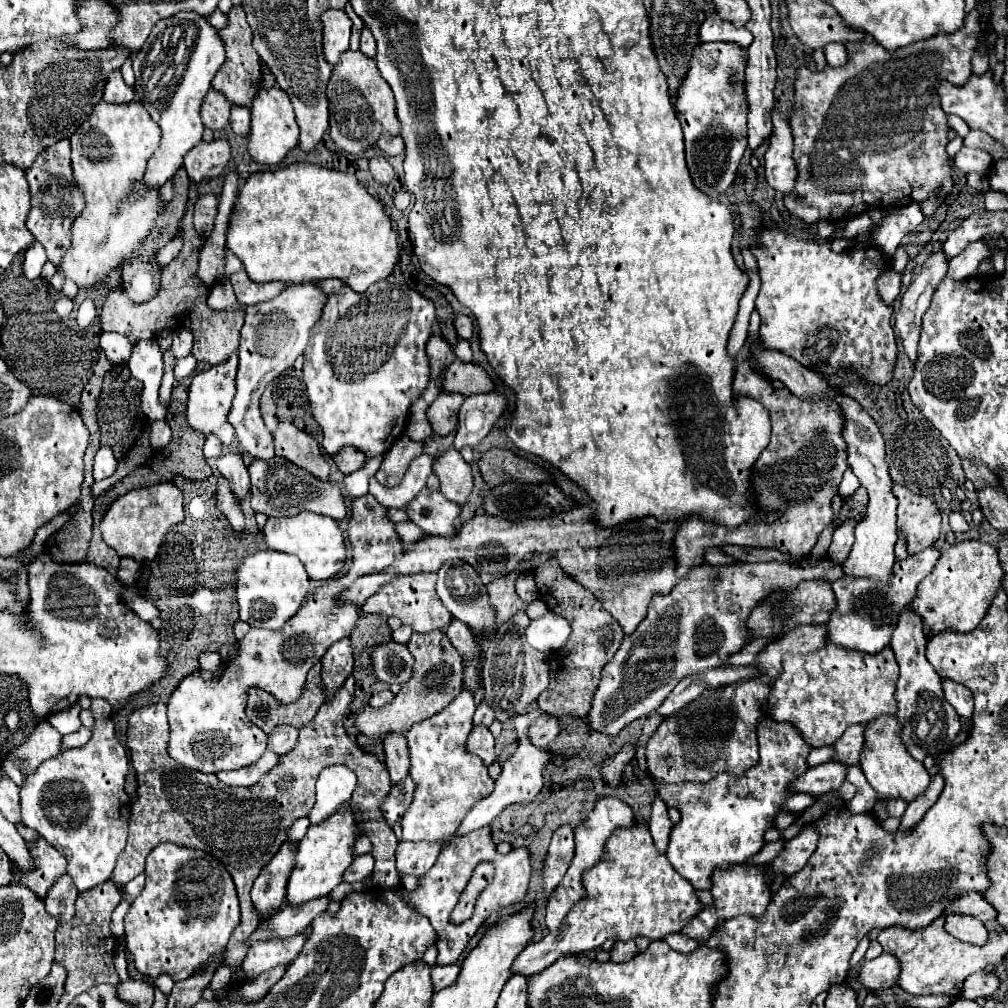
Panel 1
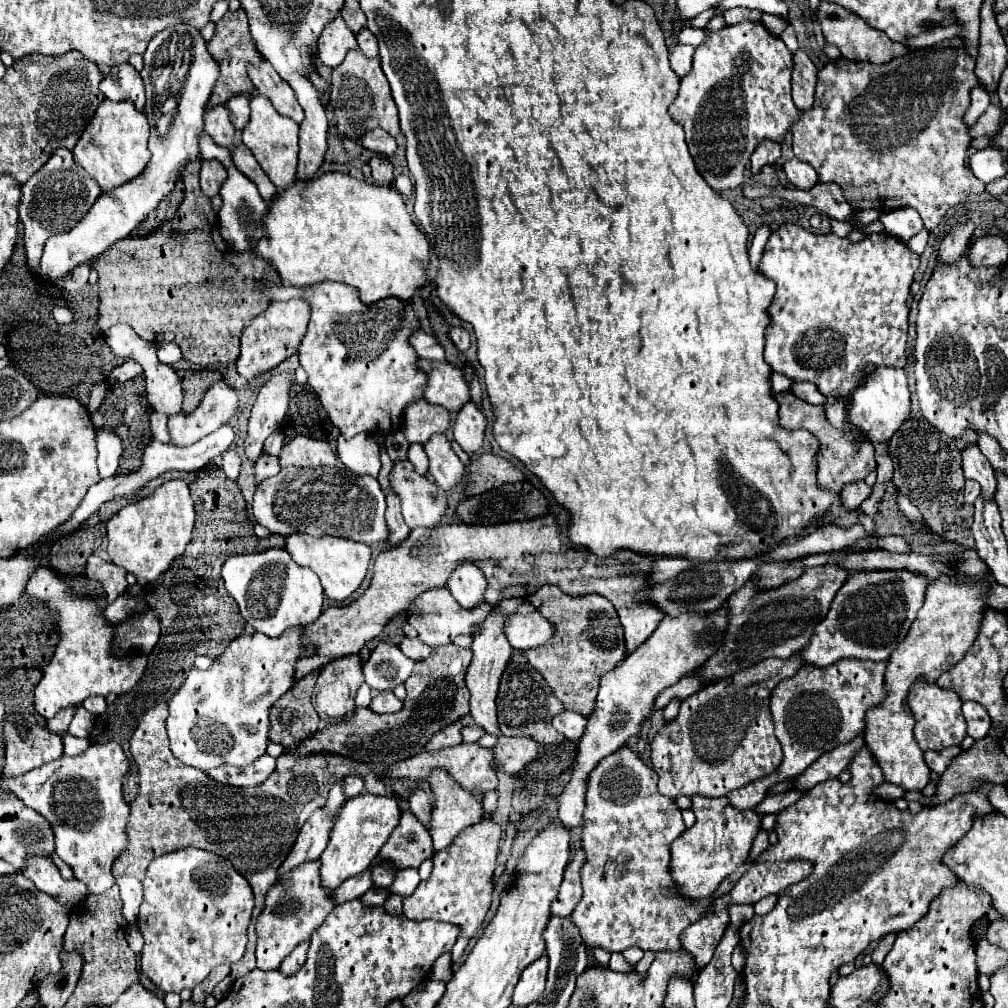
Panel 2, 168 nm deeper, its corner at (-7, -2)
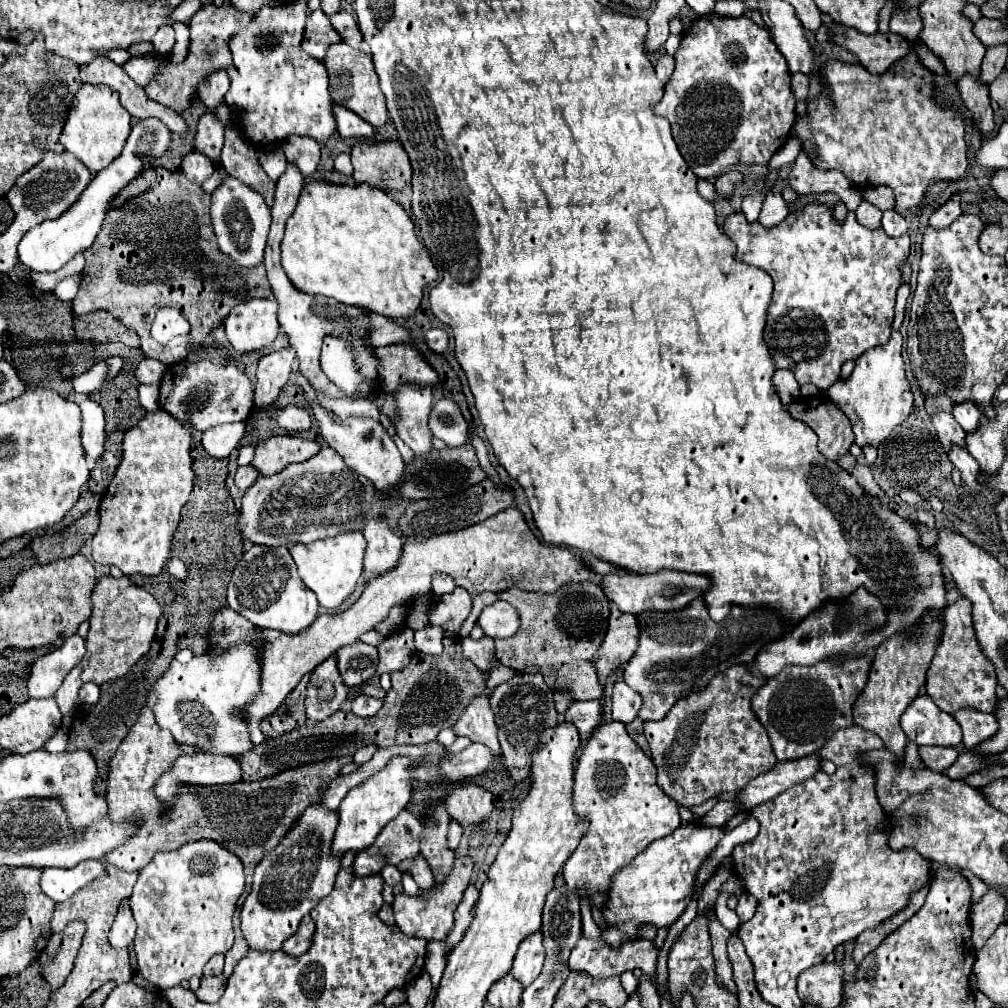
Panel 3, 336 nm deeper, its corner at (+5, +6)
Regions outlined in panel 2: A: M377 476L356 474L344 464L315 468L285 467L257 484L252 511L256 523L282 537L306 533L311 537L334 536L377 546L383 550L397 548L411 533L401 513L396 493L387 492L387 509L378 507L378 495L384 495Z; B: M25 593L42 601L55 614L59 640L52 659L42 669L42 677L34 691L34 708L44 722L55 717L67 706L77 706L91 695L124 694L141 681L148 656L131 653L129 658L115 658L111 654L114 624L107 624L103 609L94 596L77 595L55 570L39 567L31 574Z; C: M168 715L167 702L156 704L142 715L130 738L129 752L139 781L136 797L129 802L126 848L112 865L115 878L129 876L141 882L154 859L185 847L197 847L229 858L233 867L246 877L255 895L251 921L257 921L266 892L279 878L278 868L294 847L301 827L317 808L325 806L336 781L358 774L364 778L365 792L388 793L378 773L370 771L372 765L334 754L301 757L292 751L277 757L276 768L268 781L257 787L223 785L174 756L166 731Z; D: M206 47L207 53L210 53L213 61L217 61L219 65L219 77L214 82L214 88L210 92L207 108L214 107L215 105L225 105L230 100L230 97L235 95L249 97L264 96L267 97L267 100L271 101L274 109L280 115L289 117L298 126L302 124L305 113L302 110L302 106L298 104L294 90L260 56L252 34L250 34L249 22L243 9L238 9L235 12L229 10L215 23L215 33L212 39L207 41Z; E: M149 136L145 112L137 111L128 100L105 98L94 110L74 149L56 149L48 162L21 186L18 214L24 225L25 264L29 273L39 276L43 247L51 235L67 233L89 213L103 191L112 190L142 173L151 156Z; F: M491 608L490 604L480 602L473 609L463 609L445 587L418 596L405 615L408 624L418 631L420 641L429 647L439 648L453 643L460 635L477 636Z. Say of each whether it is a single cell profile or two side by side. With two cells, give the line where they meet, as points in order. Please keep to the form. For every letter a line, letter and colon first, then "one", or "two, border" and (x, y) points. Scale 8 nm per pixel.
A: two, border (386, 521), (388, 534), (382, 548)
B: one
C: one
D: two, border (262, 59), (258, 65), (252, 64), (247, 69), (251, 96)
E: two, border (72, 150), (73, 159), (90, 175), (102, 191)
F: one

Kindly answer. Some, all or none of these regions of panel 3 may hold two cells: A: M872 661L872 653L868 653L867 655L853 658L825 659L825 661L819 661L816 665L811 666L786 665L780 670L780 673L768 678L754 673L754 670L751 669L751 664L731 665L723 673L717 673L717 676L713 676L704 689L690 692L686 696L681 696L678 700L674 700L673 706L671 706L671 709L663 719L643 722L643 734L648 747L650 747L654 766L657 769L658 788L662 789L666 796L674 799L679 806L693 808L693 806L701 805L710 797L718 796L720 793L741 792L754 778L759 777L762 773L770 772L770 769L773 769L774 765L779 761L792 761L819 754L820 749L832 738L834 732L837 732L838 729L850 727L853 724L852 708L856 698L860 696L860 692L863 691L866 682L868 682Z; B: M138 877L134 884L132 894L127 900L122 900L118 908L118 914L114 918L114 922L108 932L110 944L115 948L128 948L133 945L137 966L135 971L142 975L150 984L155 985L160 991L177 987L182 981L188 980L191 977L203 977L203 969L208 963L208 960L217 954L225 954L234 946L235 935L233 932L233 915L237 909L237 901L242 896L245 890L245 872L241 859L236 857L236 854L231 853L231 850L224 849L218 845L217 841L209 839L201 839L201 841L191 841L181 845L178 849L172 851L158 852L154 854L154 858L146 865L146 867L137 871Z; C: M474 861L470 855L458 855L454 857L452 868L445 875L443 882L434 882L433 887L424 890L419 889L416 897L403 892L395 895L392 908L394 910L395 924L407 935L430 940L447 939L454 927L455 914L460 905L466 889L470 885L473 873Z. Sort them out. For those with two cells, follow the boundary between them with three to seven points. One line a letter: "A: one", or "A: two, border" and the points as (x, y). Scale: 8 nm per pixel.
A: two, border (766, 678), (753, 695), (750, 704), (754, 715), (765, 728), (777, 761)
B: two, border (128, 899), (129, 909), (136, 924), (133, 944)
C: one

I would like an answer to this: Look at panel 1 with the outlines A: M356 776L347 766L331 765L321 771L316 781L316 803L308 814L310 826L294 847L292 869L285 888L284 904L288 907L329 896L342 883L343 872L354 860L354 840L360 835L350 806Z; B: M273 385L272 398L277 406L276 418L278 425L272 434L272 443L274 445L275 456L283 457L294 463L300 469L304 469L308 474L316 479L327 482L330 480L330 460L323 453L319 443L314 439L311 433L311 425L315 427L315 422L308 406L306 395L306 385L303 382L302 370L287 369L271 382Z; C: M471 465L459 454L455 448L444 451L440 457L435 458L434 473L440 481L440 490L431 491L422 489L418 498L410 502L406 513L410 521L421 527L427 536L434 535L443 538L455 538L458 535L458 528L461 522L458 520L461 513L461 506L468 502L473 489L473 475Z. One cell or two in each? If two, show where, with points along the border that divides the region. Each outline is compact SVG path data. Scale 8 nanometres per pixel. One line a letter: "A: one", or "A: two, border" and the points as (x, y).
A: two, border (349, 802), (345, 802), (319, 822), (310, 824)
B: two, border (278, 422), (287, 421), (301, 429), (310, 431)
C: two, border (440, 490), (446, 498), (460, 506)

